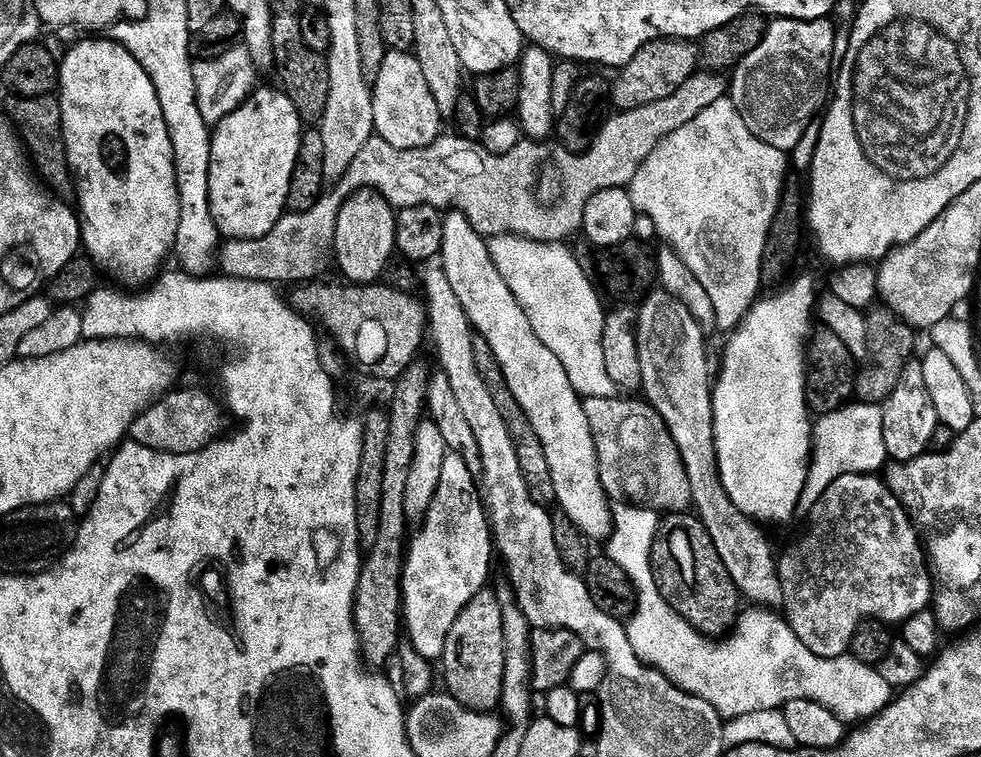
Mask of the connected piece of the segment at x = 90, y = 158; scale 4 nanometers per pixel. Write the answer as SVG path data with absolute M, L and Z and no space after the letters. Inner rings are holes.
M109 38L103 40L84 40L76 44L60 60L60 86L58 99L62 110L62 126L64 127L64 144L68 147L68 166L74 177L75 195L80 195L80 208L78 204L78 215L82 221L82 244L86 249L97 269L109 272L116 280L129 284L129 289L136 290L139 284L148 286L161 275L165 267L164 259L173 255L178 238L178 226L180 220L180 191L176 181L174 150L172 139L166 126L166 118L162 114L162 102L158 102L158 94L155 93L154 83L150 75L138 62L136 53L126 50L122 45L117 44Z

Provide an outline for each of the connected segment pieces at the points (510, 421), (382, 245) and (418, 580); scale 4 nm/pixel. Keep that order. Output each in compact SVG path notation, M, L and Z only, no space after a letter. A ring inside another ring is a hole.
M473 335L472 345L474 346L474 366L478 366L478 374L486 382L486 390L498 402L498 410L502 410L502 418L506 422L506 430L510 430L510 438L514 442L514 454L518 454L518 466L522 466L522 474L526 478L526 486L530 490L532 497L545 506L556 504L556 491L554 490L554 478L550 474L550 462L546 462L546 450L542 450L542 442L538 434L534 434L534 426L530 426L530 418L518 406L514 394L504 377L502 366L498 362L496 355L490 350L490 342L480 335Z
M373 188L358 189L342 206L334 229L334 264L340 267L345 281L356 286L363 286L375 284L385 275L388 261L396 252L396 213L397 209L392 207L392 203Z
M449 452L446 462L442 462L442 482L438 482L436 497L432 509L422 522L424 529L416 540L416 549L411 549L410 559L404 565L402 581L403 615L406 624L412 627L411 643L415 645L421 656L430 662L436 662L443 657L446 650L446 638L458 622L458 614L474 598L474 594L485 591L488 571L492 568L492 548L494 552L494 531L478 487L477 477L466 466L466 462L457 452Z

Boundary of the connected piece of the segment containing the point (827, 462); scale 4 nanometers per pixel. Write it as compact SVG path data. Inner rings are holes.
M849 403L828 416L821 416L812 429L808 477L796 503L796 512L807 514L838 478L846 474L876 474L889 459L884 437L884 410L879 404ZM881 467L881 468L880 468ZM880 468L880 469L879 469Z

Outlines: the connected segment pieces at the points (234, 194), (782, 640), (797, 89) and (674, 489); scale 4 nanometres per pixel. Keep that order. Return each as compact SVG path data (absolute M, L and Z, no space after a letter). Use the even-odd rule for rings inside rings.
M257 87L248 101L234 114L215 125L210 150L209 204L221 237L228 240L253 240L262 238L274 230L274 226L286 215L290 178L298 162L298 150L302 135L302 121L294 102L279 87Z
M648 540L606 542L606 554L611 560L618 562L622 570L626 570L636 587L636 610L626 624L634 654L642 663L660 671L675 687L708 702L724 718L754 714L758 710L775 712L795 700L809 700L818 702L818 706L826 706L842 721L867 722L878 715L887 704L892 703L894 689L873 665L863 664L851 654L838 658L815 656L797 638L787 619L767 608L752 606L749 607L749 612L741 611L734 627L723 638L709 638L699 632L662 598L652 573L652 547Z
M828 18L823 20L773 19L768 25L762 42L758 42L758 46L754 46L754 50L750 50L750 54L746 54L746 58L742 58L742 62L737 64L731 73L730 98L734 102L738 114L742 114L742 122L746 122L746 126L750 126L750 134L754 134L754 138L762 138L762 142L766 142L766 146L774 146L778 150L782 150L785 154L792 153L798 146L798 142L802 142L802 134L806 134L806 126L813 124L817 117L821 115L825 105L829 103L830 89L834 84L834 60L832 64L832 55L836 52L836 28L831 24L832 22Z
M587 398L584 400L584 409L594 434L594 446L598 454L598 470L602 478L602 486L612 494L621 492L632 506L650 508L660 514L684 514L689 511L690 504L680 495L685 495L688 488L688 475L684 469L682 458L676 449L676 443L668 433L668 428L663 422L647 424L648 419L653 419L652 405L647 402L628 405L624 398ZM629 416L636 420L633 424L616 424L616 420L624 420Z

